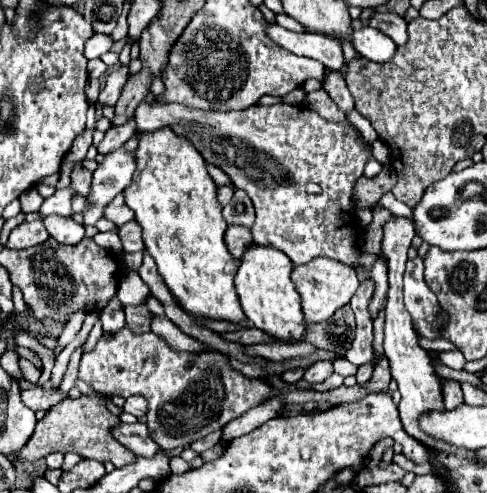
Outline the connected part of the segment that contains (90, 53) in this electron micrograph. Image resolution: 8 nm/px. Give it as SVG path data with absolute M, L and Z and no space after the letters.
M94 32L94 34L86 40L84 56L86 56L88 60L92 60L92 58L100 58L102 54L106 54L106 52L112 48L112 44L114 44L112 36L108 36L108 34L100 34L100 32Z

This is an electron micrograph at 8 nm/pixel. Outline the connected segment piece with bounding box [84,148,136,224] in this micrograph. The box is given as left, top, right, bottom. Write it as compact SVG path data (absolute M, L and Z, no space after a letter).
M118 148L104 156L104 162L94 170L88 208L84 210L84 224L96 224L104 216L104 208L132 182L134 154Z

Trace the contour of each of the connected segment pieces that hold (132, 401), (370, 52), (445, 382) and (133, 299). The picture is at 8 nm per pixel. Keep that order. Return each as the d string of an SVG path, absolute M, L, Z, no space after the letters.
M130 396L130 398L126 398L124 412L130 412L136 418L140 418L140 416L146 414L146 410L148 410L148 406L146 406L146 400L142 396Z
M364 26L362 30L354 32L352 40L354 40L354 48L372 62L388 62L394 58L398 50L394 40L390 40L384 32L372 26Z
M438 378L440 384L442 384L442 390L444 390L444 406L450 410L450 408L456 408L458 404L462 404L462 388L460 388L460 382L456 380L448 380L448 378Z
M126 270L120 276L120 286L118 286L118 298L124 306L134 306L134 304L142 304L146 300L146 296L150 296L148 286L142 282L142 278L138 276L138 272L134 270Z

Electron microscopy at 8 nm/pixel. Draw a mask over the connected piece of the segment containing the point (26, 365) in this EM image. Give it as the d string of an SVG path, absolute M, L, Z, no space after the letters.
M20 358L18 360L18 366L20 366L20 372L22 372L22 376L28 380L28 382L32 382L32 384L38 384L38 378L40 378L40 370L30 362L30 360L26 360L26 358Z

